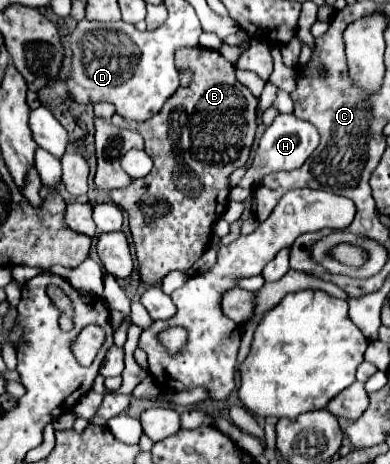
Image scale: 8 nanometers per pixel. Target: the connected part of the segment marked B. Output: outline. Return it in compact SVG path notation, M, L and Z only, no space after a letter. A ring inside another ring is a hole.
M202 46L178 48L176 64L178 68L192 72L190 86L180 86L156 116L138 126L138 132L144 136L144 150L154 162L152 172L146 178L134 180L126 190L110 192L110 198L130 216L130 232L140 262L140 278L148 288L158 286L170 272L186 272L206 252L210 246L208 242L212 238L212 228L228 208L228 178L236 168L248 162L258 128L258 100L244 84L236 80L232 64L222 54Z

